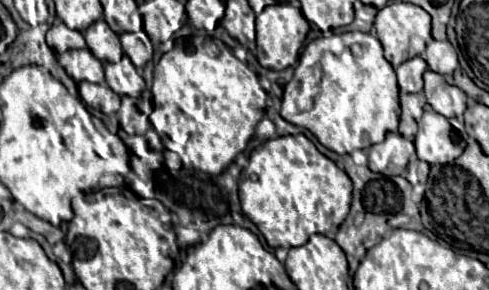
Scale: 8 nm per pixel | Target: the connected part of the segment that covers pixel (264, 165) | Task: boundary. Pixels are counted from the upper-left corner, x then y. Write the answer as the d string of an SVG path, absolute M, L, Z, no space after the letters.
M302 133L274 137L256 147L248 169L258 175L258 181L240 181L242 211L260 229L272 249L300 247L312 233L336 233L348 215L352 201L350 177Z

